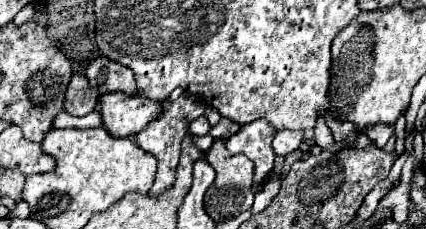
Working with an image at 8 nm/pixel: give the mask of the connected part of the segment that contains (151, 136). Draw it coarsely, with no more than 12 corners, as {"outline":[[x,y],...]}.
{"outline":[[183,93],[163,101],[161,115],[137,135],[157,159],[151,195],[175,179],[187,125],[205,111],[201,99]]}

